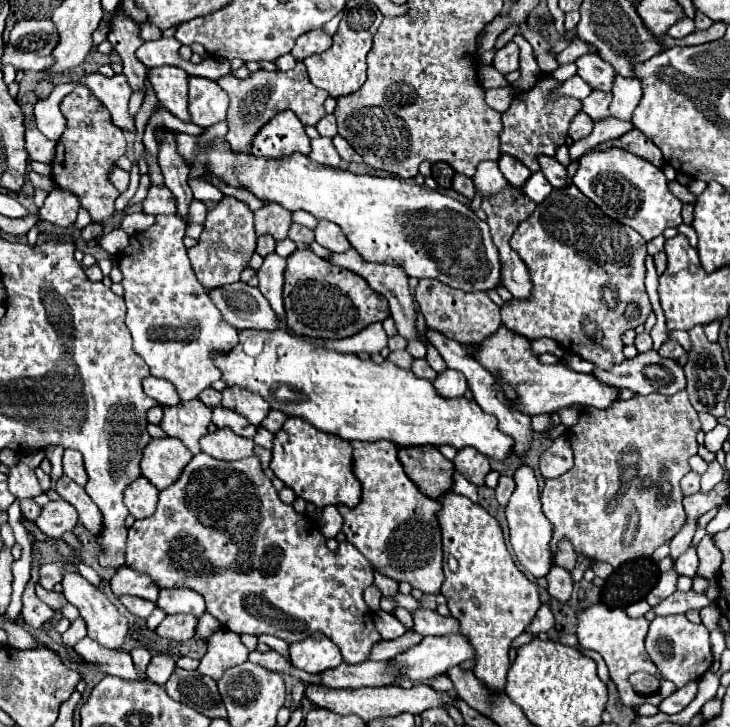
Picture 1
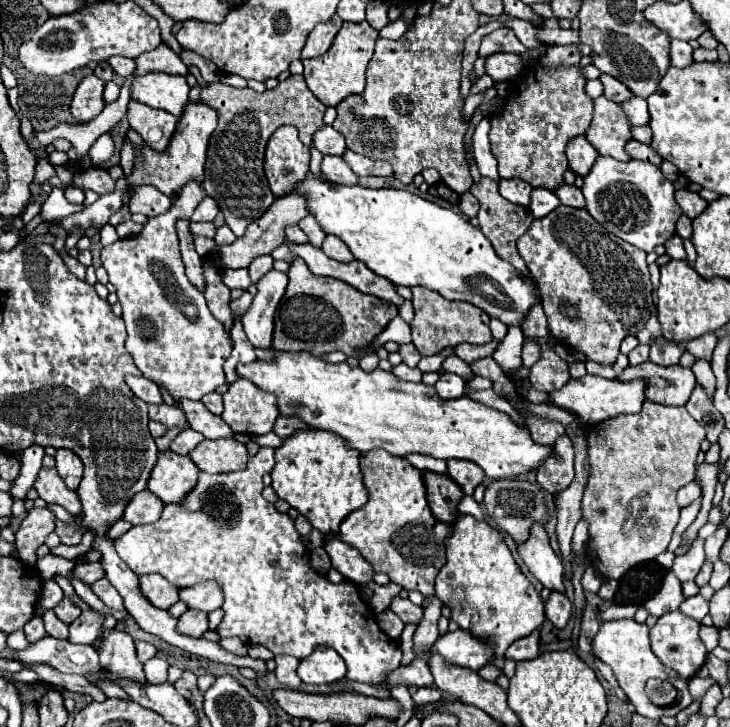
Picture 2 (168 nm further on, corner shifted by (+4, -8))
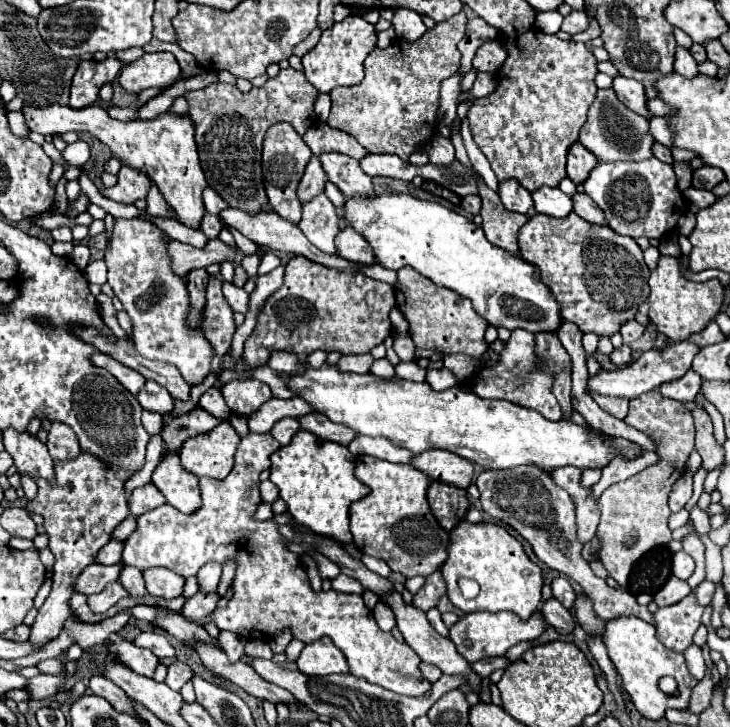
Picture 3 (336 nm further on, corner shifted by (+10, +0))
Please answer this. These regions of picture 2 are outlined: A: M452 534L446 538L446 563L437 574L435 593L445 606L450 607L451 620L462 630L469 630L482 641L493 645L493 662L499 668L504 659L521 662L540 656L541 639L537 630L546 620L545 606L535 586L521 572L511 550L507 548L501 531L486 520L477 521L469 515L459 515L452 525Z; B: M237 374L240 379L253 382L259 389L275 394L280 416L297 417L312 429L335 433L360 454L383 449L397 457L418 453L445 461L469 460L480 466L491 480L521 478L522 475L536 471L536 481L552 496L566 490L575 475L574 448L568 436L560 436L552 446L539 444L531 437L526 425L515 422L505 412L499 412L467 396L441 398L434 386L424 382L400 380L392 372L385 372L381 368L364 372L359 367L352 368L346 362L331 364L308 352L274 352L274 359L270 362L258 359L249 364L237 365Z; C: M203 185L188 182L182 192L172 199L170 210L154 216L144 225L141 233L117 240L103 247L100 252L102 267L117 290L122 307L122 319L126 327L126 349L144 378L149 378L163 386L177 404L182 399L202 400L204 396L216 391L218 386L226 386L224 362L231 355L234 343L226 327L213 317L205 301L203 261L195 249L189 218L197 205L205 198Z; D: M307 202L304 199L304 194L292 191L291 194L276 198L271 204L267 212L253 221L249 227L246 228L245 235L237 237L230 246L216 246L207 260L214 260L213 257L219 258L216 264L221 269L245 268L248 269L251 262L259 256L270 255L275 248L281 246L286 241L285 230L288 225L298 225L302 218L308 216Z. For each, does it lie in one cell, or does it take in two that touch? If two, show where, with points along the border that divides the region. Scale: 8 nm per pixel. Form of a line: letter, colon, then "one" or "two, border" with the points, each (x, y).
A: two, border (536, 629), (516, 639), (504, 651), (504, 658)
B: two, border (553, 445), (553, 455), (548, 457), (535, 470)
C: two, border (188, 218), (182, 218), (176, 223), (179, 253), (186, 277), (203, 293)
D: one

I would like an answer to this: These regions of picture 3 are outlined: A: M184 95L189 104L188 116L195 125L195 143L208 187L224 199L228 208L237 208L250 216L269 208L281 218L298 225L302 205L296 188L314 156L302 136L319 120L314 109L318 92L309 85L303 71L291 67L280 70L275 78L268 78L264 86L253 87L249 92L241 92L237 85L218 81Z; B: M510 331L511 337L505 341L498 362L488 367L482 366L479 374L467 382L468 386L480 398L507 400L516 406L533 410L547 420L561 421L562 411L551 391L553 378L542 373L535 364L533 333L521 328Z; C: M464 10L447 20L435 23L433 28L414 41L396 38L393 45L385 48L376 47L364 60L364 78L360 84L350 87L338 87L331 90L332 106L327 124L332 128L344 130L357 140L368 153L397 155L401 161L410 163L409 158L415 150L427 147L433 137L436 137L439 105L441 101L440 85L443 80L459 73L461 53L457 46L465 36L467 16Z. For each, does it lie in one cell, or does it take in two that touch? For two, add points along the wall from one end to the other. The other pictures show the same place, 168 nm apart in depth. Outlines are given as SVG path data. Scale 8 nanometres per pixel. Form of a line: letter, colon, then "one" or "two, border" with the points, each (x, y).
A: two, border (301, 137), (287, 121), (273, 123), (264, 133), (261, 143), (261, 173), (267, 208)
B: one
C: one

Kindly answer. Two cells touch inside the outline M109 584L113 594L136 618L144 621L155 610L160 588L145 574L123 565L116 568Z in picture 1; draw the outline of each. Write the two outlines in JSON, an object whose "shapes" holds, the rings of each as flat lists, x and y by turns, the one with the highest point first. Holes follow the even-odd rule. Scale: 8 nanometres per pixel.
{"shapes":[[[125,565,116,568,109,584,115,596,137,596,151,602,157,601,160,591,148,576]],[[125,595,119,597,121,604,136,618,140,618,143,621,151,616,153,610,155,610,156,602,145,600,145,598,139,598,137,596]]]}

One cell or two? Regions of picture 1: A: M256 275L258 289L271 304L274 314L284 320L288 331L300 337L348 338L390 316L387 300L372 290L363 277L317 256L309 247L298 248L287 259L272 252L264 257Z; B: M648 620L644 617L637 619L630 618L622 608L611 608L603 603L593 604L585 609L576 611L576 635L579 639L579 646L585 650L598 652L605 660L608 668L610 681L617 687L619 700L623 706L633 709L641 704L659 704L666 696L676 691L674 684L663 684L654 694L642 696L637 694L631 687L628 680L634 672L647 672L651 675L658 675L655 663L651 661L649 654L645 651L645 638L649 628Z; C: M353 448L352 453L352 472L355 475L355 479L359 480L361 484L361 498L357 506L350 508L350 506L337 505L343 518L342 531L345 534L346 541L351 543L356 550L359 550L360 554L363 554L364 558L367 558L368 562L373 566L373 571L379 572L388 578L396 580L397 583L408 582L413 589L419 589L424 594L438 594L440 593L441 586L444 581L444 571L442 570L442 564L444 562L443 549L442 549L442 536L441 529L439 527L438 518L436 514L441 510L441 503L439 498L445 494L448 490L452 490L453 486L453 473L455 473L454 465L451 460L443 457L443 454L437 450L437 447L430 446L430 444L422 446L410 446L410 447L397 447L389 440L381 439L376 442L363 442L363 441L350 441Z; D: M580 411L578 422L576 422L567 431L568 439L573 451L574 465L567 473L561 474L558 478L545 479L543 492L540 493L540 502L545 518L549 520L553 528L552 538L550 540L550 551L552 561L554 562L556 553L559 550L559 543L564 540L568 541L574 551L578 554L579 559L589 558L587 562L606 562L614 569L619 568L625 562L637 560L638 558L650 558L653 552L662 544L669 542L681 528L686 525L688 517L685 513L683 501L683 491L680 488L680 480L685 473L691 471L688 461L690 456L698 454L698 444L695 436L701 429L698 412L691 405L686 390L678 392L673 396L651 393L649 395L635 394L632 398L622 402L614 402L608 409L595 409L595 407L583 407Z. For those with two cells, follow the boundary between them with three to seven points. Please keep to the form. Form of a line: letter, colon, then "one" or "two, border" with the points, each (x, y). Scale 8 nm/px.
A: two, border (286, 259), (281, 291), (285, 313), (284, 321)
B: one
C: two, border (399, 447), (396, 456), (404, 472), (423, 493), (437, 501)
D: one

